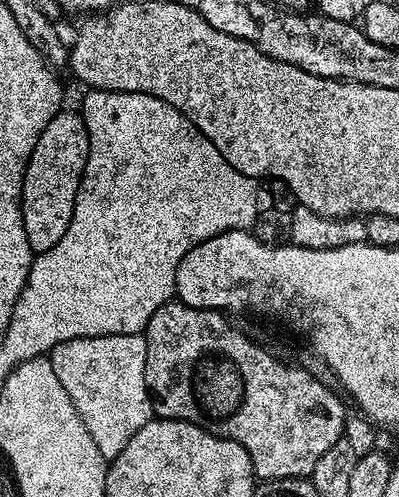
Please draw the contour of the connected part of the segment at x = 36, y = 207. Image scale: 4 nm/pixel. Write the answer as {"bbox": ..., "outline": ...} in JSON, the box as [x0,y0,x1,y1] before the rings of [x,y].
{"bbox":[20,111,87,254],"outline":[[[61,111],[54,115],[54,119],[46,123],[42,135],[38,135],[38,143],[34,143],[20,196],[22,223],[26,227],[26,239],[33,254],[50,251],[50,247],[54,247],[54,243],[66,235],[66,227],[70,227],[70,219],[74,215],[74,199],[78,195],[87,158],[86,123],[79,112]]]}

